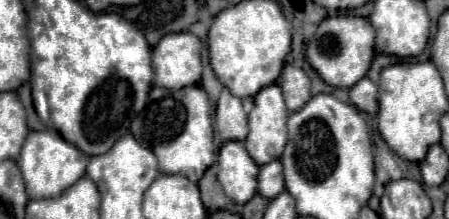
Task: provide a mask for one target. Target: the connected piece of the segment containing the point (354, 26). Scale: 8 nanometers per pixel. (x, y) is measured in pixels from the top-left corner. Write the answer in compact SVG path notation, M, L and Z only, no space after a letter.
M359 16L325 18L317 26L313 40L307 44L307 60L327 84L337 88L351 88L367 74L371 66L371 60L375 56L373 42L375 42L375 34L367 18L359 18Z

